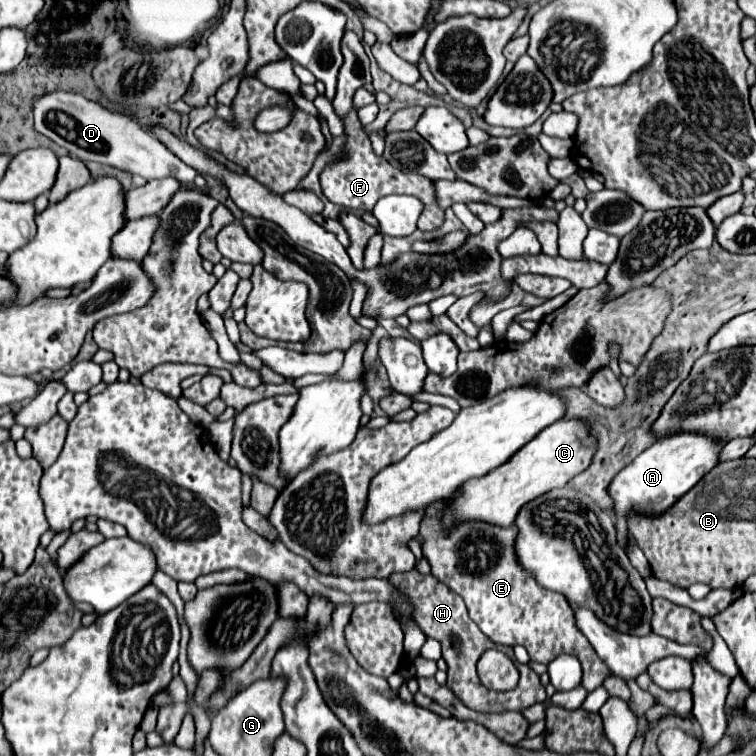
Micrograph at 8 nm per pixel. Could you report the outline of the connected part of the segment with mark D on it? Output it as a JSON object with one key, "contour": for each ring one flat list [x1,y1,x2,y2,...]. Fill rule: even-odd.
{"contour":[[54,91,50,95,38,97,38,101,34,101,34,123,36,131,52,139,56,145,64,147,72,157,78,157,80,161,106,163,130,171,132,175,142,175,147,181,178,177,182,185,190,185,196,177,196,169,190,169,190,165,178,161,178,157,174,157,174,153,170,153,170,149,166,149,162,141,158,141,152,133,142,131,136,121,112,113,78,93]]}

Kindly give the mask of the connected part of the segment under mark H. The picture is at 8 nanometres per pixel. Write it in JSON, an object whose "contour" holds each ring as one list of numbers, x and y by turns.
{"contour":[[416,569,406,571,406,573,394,573,394,575,390,575,390,581,398,589,408,593,410,601,416,607,414,619,420,625,420,629,426,633,426,637,434,637,440,641,442,657,448,663,448,687,462,699,462,703,466,707,476,709,476,711,502,713,502,711,522,711,522,709,546,699,546,693,544,693,544,687,542,687,538,675,528,665,522,665,522,663,518,663,520,683,512,691,498,693,498,691,486,689,480,683,480,679,476,675,476,661,486,649,494,649,498,645,492,643,486,635,482,635,482,631,470,621,466,605,464,605,462,597,458,597,458,593,454,593,452,589,446,589,446,585,442,585,434,575,422,575]]}

